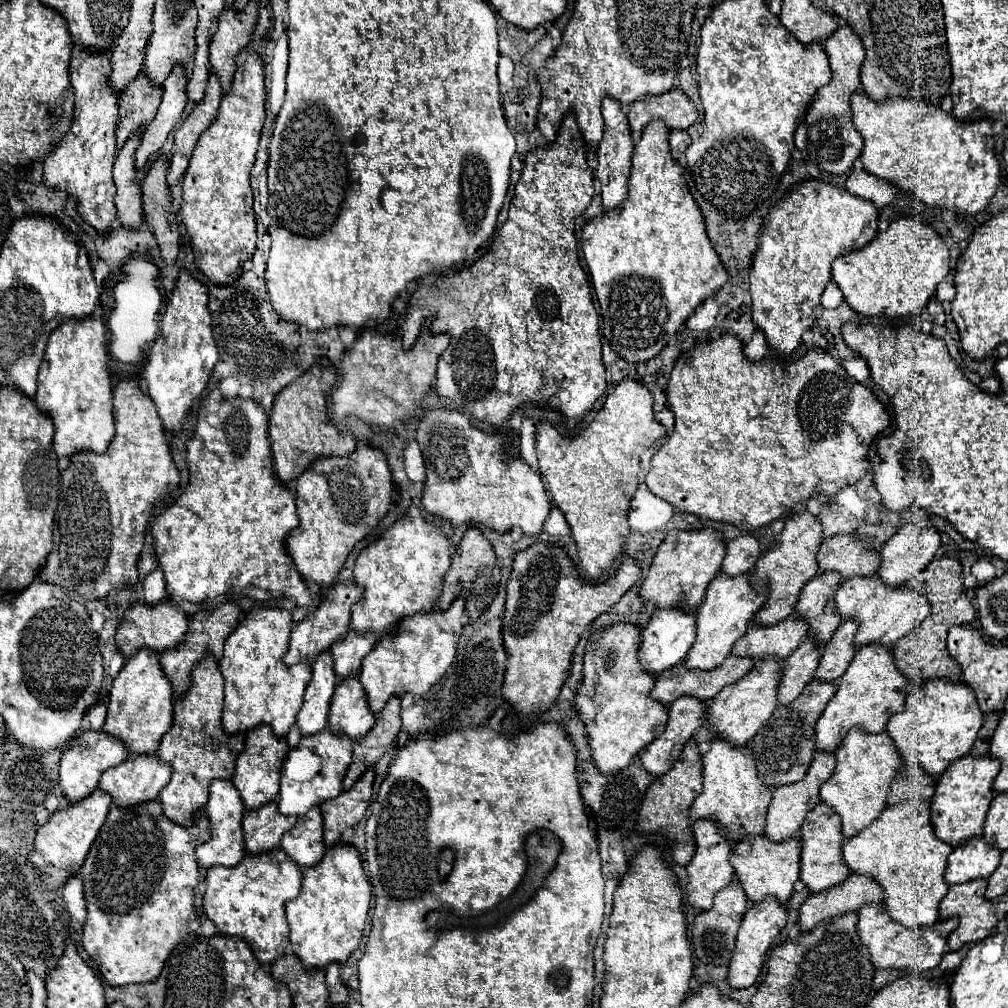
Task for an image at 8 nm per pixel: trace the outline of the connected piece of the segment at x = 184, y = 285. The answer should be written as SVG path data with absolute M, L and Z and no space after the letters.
M180 271L174 291L168 297L166 311L162 315L160 333L146 357L146 381L148 395L156 403L158 415L164 421L164 429L178 433L186 421L194 399L202 395L208 385L212 367L218 361L218 347L212 335L212 319L208 311L208 289L198 279Z

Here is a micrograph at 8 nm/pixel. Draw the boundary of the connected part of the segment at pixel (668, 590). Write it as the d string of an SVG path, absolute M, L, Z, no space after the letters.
M710 527L700 531L670 531L654 555L648 577L640 585L642 599L652 601L658 607L682 607L684 611L694 613L704 599L708 583L720 571L724 555L726 541L720 531Z

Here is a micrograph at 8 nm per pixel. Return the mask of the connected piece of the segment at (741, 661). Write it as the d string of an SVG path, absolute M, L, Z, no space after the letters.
M728 655L722 665L714 667L714 669L710 669L710 671L688 669L688 667L684 665L684 661L680 661L680 663L676 663L672 669L666 669L664 673L658 675L656 685L654 685L654 689L652 689L650 695L652 695L656 701L664 703L664 705L674 703L674 701L676 701L678 697L682 697L682 695L694 695L694 697L700 697L700 701L706 703L706 701L714 699L726 685L730 685L730 683L742 679L742 677L752 669L752 665L754 665L754 659L752 659L752 657L736 657L736 655Z

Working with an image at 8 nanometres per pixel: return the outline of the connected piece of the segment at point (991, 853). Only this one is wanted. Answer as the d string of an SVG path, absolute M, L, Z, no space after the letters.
M974 837L964 845L958 845L948 857L946 881L948 885L966 883L972 879L988 879L1000 863L1000 851L988 845L984 837Z

